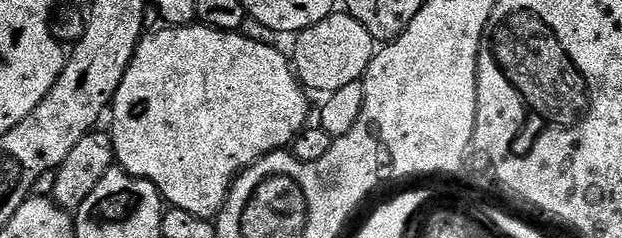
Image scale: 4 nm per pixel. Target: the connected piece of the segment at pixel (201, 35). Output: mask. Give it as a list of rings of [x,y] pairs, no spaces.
[[[192,23],[178,27],[159,27],[156,33],[150,33],[140,37],[139,46],[135,48],[133,59],[115,92],[115,100],[109,106],[109,121],[111,117],[109,132],[115,148],[115,160],[118,168],[124,169],[129,175],[140,177],[156,185],[168,206],[189,211],[189,215],[208,219],[218,218],[220,211],[223,210],[223,204],[227,201],[231,186],[235,183],[235,178],[265,155],[286,150],[295,136],[308,124],[307,112],[311,109],[310,103],[307,102],[308,90],[295,76],[292,62],[288,54],[286,57],[282,53],[282,48],[257,43],[257,39],[249,39],[242,31],[226,33],[211,29],[207,25]]]

